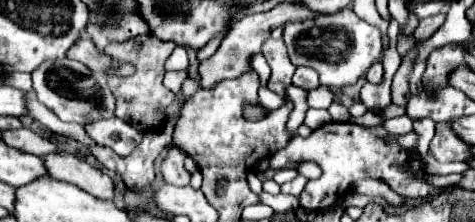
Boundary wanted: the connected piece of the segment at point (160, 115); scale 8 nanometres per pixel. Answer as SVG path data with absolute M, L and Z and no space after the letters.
M153 35L149 37L135 37L133 41L127 41L123 45L111 45L105 49L105 55L111 57L113 65L123 65L129 63L135 67L135 73L129 77L119 77L115 73L107 73L107 85L115 97L115 117L123 119L125 123L133 125L135 129L143 131L155 131L163 125L165 121L165 111L163 107L171 105L171 89L163 85L163 75L165 75L165 61L173 53L173 41L161 41Z

